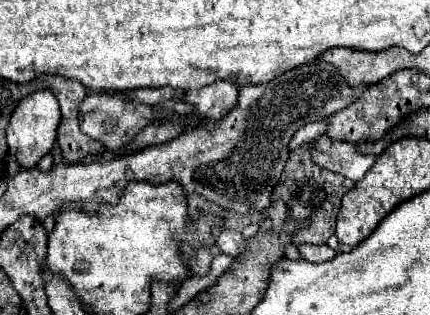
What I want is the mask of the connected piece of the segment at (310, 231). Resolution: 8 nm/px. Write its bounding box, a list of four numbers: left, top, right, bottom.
[293,178,355,244]

